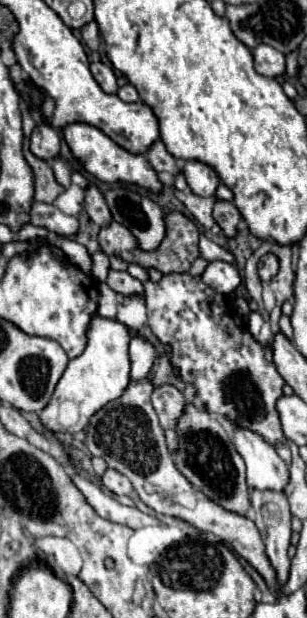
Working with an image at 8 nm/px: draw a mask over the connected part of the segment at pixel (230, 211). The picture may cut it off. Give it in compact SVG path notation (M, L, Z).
M217 199L215 207L213 207L213 219L217 221L217 225L223 229L223 233L227 237L233 237L237 233L237 225L241 221L241 213L237 211L237 207L231 201Z

